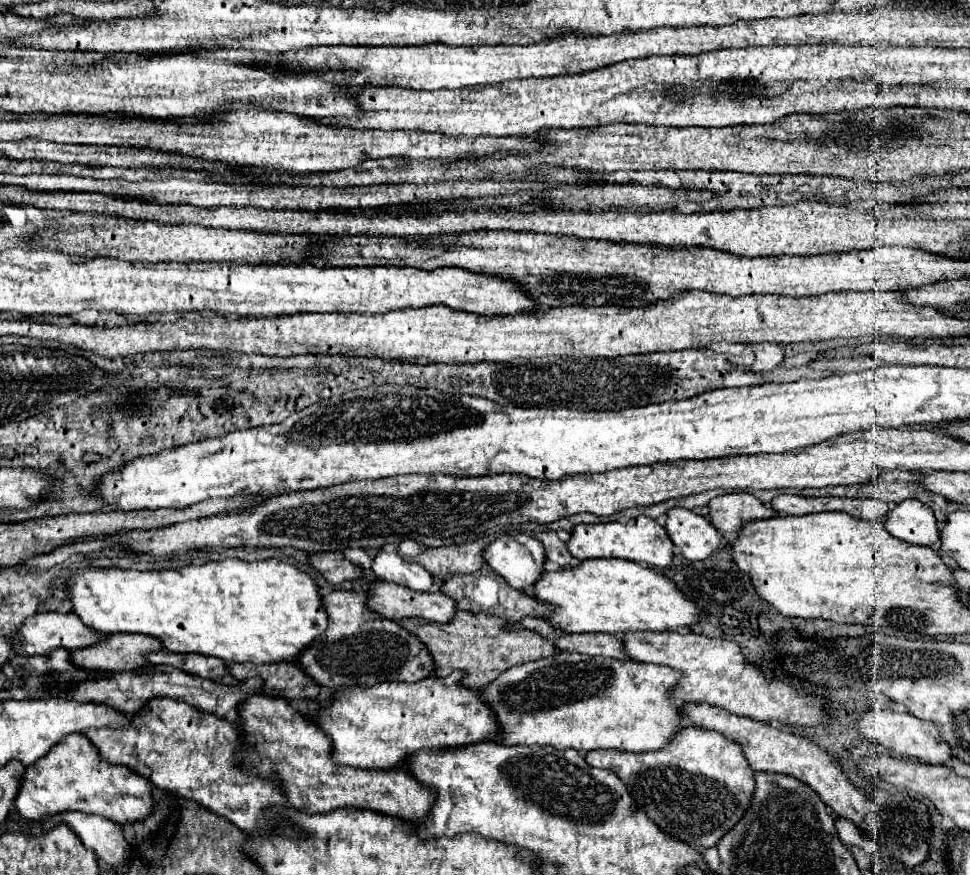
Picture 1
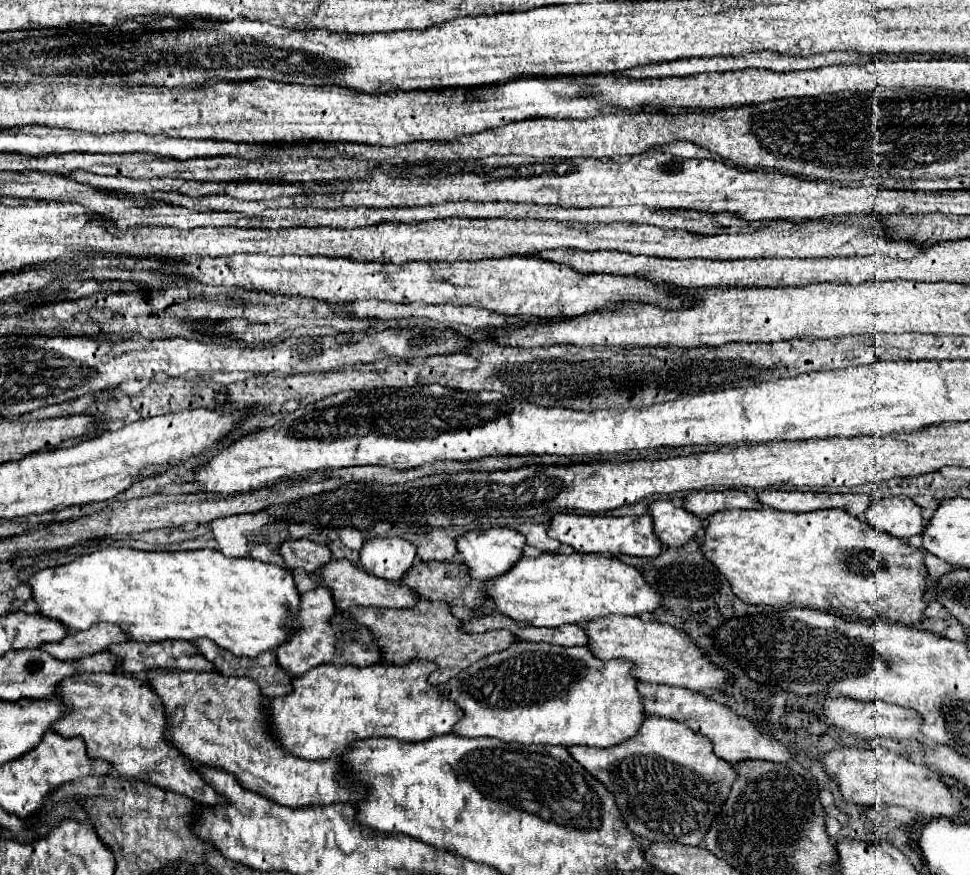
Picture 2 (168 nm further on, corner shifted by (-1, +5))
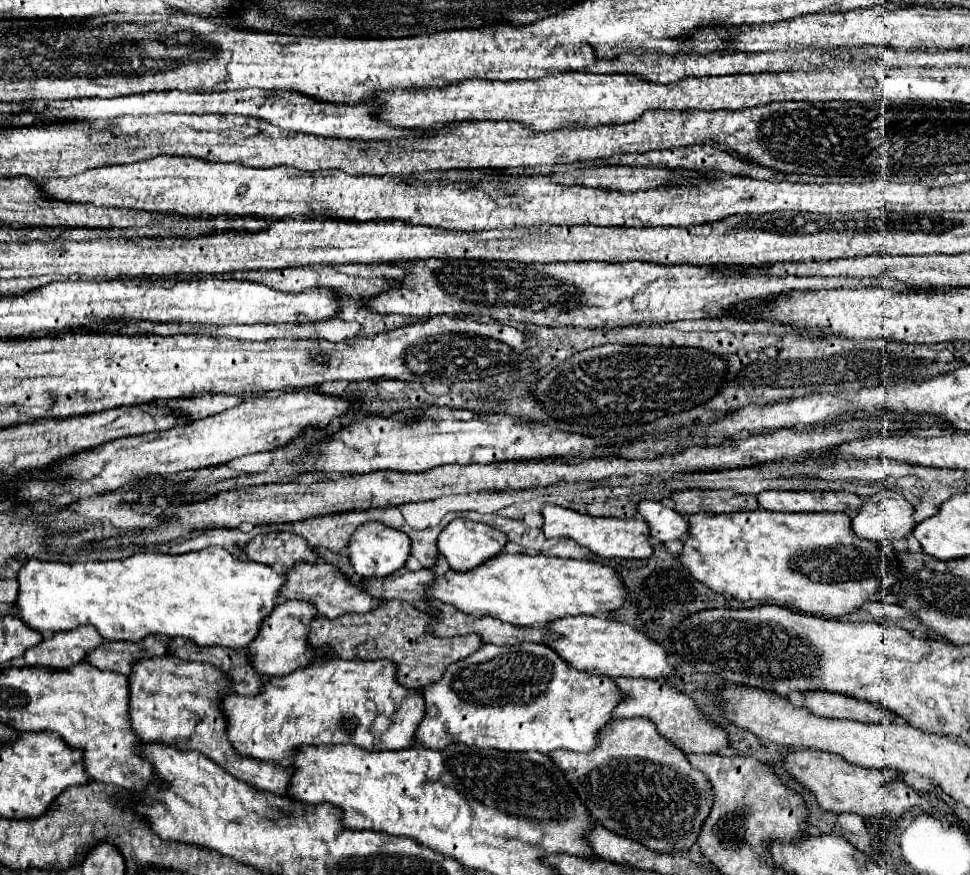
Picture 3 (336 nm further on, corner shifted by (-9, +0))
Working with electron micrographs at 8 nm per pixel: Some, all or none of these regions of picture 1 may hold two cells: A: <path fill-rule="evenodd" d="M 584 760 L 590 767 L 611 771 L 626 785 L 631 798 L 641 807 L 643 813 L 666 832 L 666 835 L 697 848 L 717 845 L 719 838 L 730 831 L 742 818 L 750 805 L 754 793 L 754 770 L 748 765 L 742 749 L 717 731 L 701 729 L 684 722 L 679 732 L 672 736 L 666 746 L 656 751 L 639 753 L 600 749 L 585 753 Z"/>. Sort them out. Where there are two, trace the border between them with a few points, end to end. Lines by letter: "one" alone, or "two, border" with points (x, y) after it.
A: one

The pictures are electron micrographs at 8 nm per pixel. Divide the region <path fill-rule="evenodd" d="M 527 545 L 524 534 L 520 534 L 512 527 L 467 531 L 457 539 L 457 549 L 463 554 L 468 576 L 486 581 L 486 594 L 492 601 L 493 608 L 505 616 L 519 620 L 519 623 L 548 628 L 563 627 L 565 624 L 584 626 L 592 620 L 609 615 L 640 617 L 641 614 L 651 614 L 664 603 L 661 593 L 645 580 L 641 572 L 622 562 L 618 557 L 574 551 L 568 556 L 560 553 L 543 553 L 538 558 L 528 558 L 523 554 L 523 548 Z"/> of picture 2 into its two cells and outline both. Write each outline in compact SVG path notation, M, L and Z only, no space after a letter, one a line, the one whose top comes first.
M491 527L485 531L470 531L463 533L457 539L458 552L463 554L463 563L466 565L468 576L482 581L492 581L506 575L511 568L524 559L523 548L527 546L524 534L512 527Z
M577 551L568 556L560 553L543 553L538 558L524 556L506 575L486 581L486 594L492 601L493 608L505 616L519 620L519 623L548 628L563 627L565 624L584 626L592 620L609 615L640 617L641 614L654 613L664 603L661 593L630 564L622 562L618 557Z

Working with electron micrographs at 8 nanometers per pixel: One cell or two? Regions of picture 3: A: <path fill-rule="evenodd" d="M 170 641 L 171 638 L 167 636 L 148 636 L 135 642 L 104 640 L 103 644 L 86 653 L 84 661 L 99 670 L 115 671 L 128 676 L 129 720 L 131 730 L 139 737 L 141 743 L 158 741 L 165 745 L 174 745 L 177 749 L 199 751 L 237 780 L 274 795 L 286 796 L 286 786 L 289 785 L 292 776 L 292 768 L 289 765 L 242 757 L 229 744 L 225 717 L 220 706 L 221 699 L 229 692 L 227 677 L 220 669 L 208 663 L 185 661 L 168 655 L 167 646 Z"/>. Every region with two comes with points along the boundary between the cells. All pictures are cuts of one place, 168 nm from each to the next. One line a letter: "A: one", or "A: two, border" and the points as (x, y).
A: two, border (167, 654), (138, 658), (130, 666), (128, 675)

